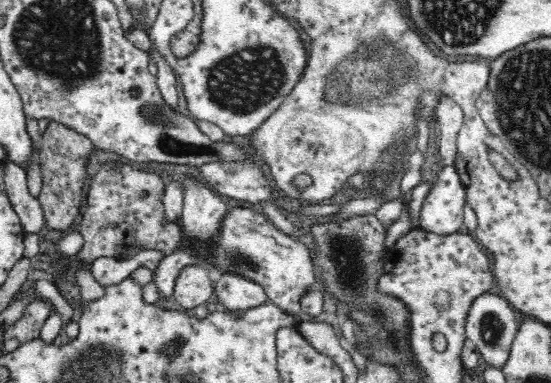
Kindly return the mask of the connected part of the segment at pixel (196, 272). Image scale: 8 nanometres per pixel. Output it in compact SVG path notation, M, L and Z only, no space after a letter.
M190 264L180 270L176 278L174 301L186 311L193 312L198 305L205 305L212 297L214 276L202 265Z

